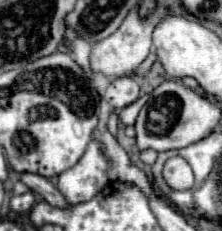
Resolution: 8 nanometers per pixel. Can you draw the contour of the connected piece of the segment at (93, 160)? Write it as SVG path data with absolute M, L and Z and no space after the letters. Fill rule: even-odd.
M90 142L78 164L58 176L58 190L64 192L64 198L70 204L86 202L108 184L106 170L108 160L102 154L102 146L98 142Z

